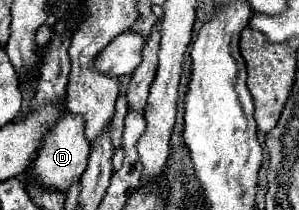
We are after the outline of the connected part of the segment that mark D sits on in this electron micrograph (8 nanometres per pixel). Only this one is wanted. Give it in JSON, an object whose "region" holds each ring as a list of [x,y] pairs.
{"region":[[[65,111],[61,115],[61,119],[47,131],[43,145],[39,149],[39,155],[33,163],[33,179],[39,179],[45,187],[59,187],[59,191],[65,191],[67,185],[75,183],[75,179],[79,179],[83,175],[83,171],[87,169],[87,159],[89,159],[89,149],[91,143],[85,137],[85,123],[83,123],[83,115],[73,115],[69,111]]]}

